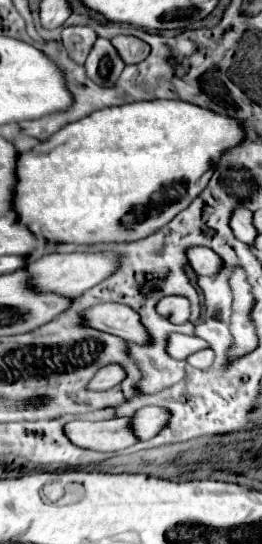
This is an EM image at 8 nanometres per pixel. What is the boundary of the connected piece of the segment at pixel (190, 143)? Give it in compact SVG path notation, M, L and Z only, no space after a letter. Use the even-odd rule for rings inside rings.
M180 99L106 107L62 127L52 139L20 155L16 211L30 231L44 231L48 239L54 237L60 243L136 241L164 227L164 223L188 207L208 187L222 155L238 147L244 139L244 121Z

